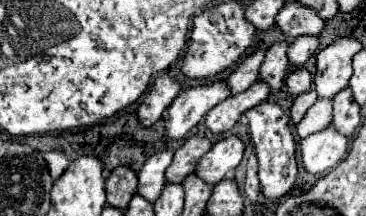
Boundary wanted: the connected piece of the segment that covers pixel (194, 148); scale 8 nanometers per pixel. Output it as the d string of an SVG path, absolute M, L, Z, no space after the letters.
M192 136L174 152L174 160L166 170L168 182L182 182L190 172L194 172L198 160L212 148L210 140L206 136Z

